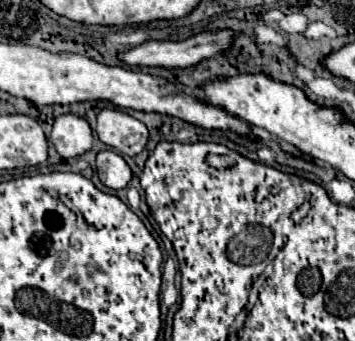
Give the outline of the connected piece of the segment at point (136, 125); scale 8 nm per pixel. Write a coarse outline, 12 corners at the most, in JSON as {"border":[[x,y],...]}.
{"border":[[113,108],[99,112],[103,144],[137,156],[147,144],[145,124]]}

